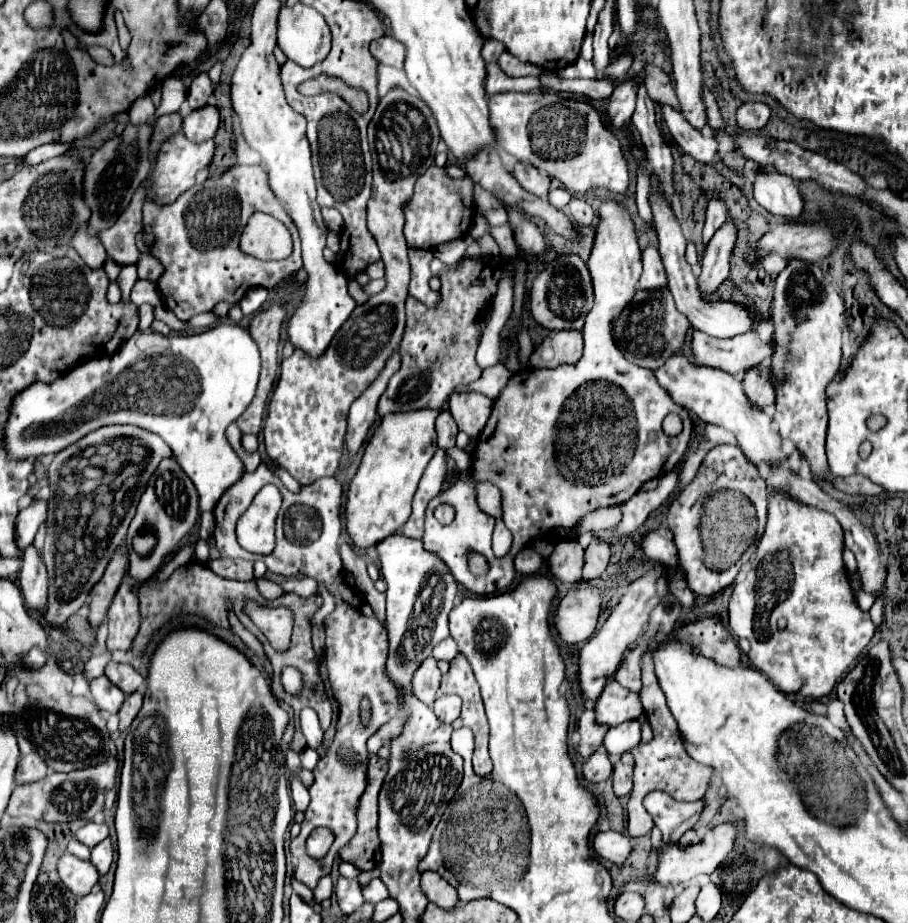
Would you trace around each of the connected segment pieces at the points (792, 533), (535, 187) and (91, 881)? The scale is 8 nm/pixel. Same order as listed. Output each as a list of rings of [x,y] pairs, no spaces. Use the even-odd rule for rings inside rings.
[[[771,494],[769,500],[769,518],[767,518],[767,528],[757,544],[757,552],[753,554],[753,558],[749,560],[749,568],[745,572],[745,578],[735,582],[733,586],[733,594],[729,598],[729,628],[735,636],[743,636],[751,642],[751,650],[749,650],[749,662],[761,670],[763,674],[767,674],[767,678],[781,688],[785,694],[801,694],[801,696],[811,696],[811,698],[821,698],[827,696],[833,686],[839,682],[839,678],[843,676],[843,672],[853,664],[853,660],[863,652],[863,648],[871,642],[873,634],[875,634],[875,626],[871,622],[871,616],[867,612],[863,612],[857,602],[855,602],[855,594],[849,586],[849,572],[845,570],[843,564],[843,530],[837,522],[837,518],[833,518],[833,514],[823,512],[823,510],[813,510],[811,506],[801,506],[791,502],[791,498],[785,498],[785,494]],[[785,618],[787,626],[781,630],[777,620]]]
[[[517,162],[513,166],[513,178],[531,194],[539,196],[539,198],[545,198],[547,192],[549,192],[549,184],[551,184],[551,178],[549,176],[541,176],[537,172],[535,166],[531,164],[523,164],[523,162]]]
[[[63,854],[57,864],[57,874],[65,888],[69,888],[75,896],[85,896],[99,882],[99,874],[91,862],[83,862],[73,854]]]

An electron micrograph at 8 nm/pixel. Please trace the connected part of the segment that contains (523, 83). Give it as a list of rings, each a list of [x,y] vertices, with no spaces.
[[[487,64],[485,76],[485,92],[499,94],[499,92],[533,92],[539,90],[539,76],[525,76],[525,78],[511,78],[507,76],[499,64]]]

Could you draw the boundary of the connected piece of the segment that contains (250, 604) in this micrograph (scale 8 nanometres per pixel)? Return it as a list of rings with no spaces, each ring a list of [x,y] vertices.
[[[245,600],[243,610],[251,618],[251,622],[265,634],[265,638],[277,652],[285,652],[289,648],[293,612],[287,606],[269,608],[269,606],[261,606],[253,600]]]

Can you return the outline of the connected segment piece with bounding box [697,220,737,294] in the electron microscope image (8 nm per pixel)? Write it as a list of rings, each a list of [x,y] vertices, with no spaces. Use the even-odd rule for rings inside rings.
[[[725,222],[715,236],[711,238],[711,242],[707,244],[707,250],[703,254],[703,272],[697,280],[701,294],[713,294],[729,276],[729,258],[733,252],[733,244],[735,244],[735,236],[737,236],[737,226],[735,222]]]

